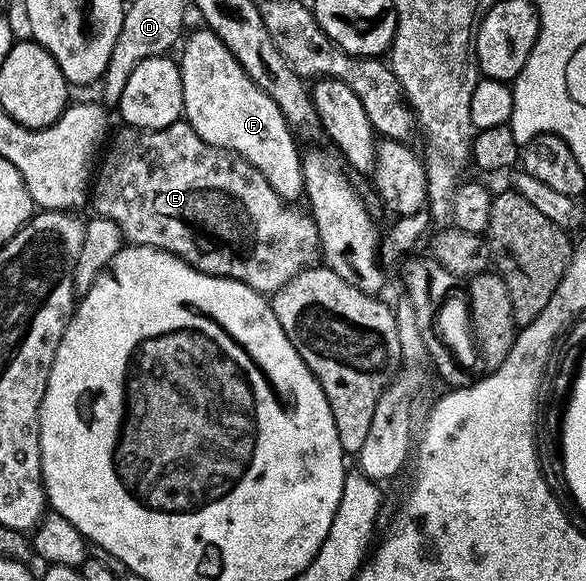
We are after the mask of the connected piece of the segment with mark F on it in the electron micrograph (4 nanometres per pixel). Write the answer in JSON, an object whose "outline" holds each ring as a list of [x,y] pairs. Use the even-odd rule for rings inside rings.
{"outline":[[[200,28],[189,39],[184,39],[179,65],[183,80],[184,121],[189,123],[201,139],[217,150],[237,155],[249,162],[286,200],[297,200],[305,193],[305,177],[301,160],[302,151],[297,151],[298,139],[286,122],[279,104],[267,96],[243,72],[239,60],[231,56],[227,44],[207,28]]]}

